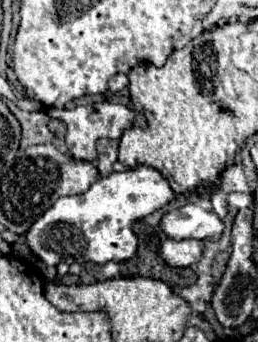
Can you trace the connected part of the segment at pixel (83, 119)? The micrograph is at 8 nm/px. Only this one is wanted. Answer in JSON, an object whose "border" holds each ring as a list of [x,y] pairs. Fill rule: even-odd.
{"border":[[[110,101],[76,107],[72,111],[68,111],[68,109],[48,109],[46,113],[50,117],[62,119],[66,123],[66,145],[68,145],[72,157],[82,159],[82,161],[94,161],[98,157],[96,139],[106,137],[106,139],[118,141],[126,127],[132,127],[132,125],[144,127],[146,125],[146,121],[142,119],[142,115],[138,115],[138,111],[134,111],[134,109],[126,107],[126,105],[120,105],[120,103],[110,103]]]}

